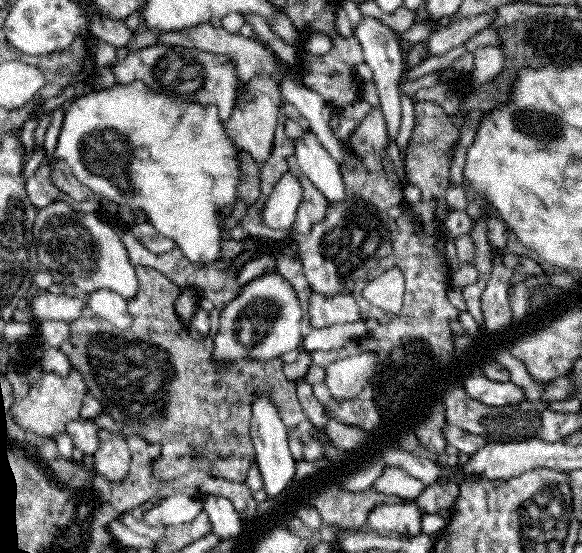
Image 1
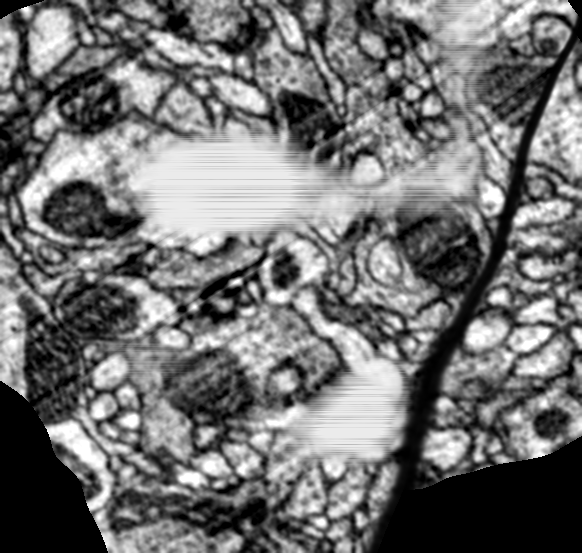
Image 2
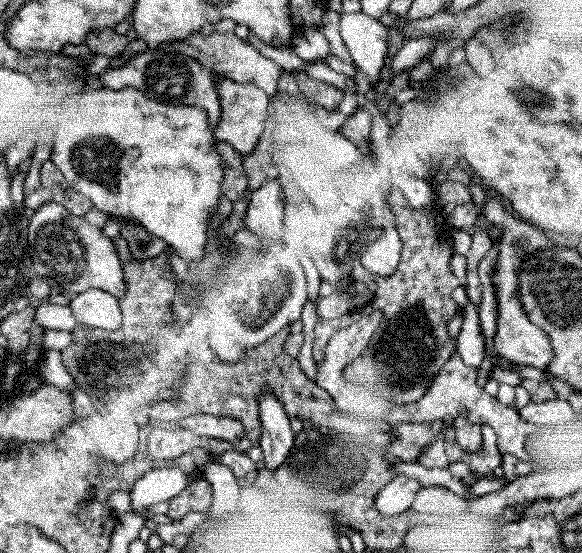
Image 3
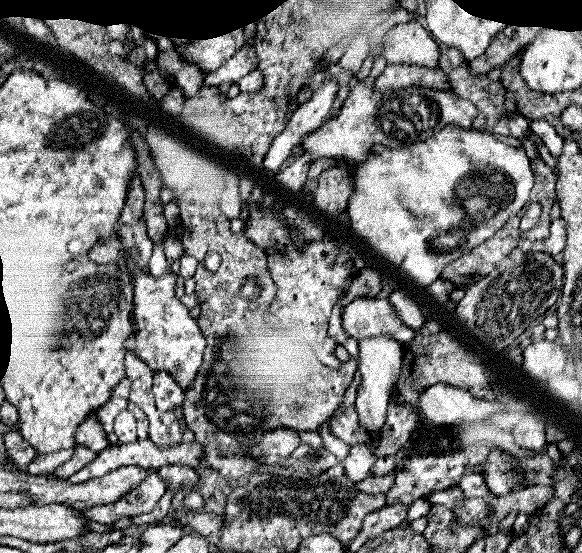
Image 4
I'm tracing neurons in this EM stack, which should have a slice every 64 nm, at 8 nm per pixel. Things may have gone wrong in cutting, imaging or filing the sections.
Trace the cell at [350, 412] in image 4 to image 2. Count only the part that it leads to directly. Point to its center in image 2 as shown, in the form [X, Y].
[389, 348]

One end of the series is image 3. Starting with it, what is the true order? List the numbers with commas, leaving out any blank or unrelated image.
3, 1, 2, 4

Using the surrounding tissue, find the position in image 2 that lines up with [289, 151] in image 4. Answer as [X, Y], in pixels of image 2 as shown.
[206, 59]

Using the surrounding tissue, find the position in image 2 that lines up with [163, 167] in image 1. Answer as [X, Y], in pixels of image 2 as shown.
[128, 192]

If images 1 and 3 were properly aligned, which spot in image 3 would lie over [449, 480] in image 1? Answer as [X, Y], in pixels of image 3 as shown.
[495, 505]

